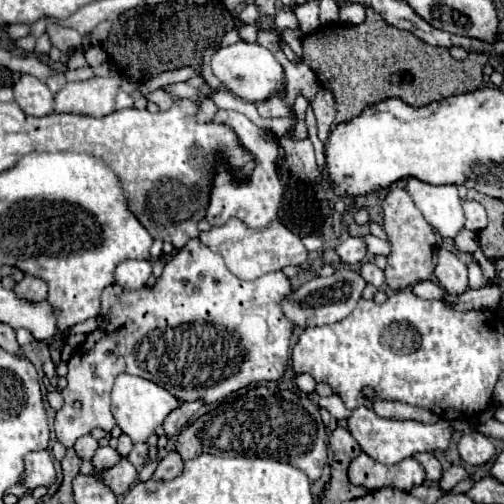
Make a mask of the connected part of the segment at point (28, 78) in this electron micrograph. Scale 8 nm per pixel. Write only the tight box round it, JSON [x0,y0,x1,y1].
[14,75,54,117]

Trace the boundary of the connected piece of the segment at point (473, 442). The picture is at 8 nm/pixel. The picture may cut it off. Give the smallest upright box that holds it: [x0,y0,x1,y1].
[458,431,496,465]

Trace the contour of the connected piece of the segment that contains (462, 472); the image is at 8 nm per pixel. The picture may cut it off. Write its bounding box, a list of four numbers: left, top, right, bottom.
[440,465,468,491]

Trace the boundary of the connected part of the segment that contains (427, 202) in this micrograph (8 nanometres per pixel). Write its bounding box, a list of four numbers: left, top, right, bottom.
[406,179,466,239]

